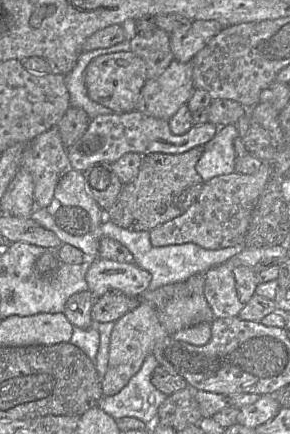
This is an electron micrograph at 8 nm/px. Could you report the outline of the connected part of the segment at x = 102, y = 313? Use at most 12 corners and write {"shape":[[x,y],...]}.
{"shape":[[106,293],[95,299],[94,323],[115,322],[141,303],[139,297]]}

